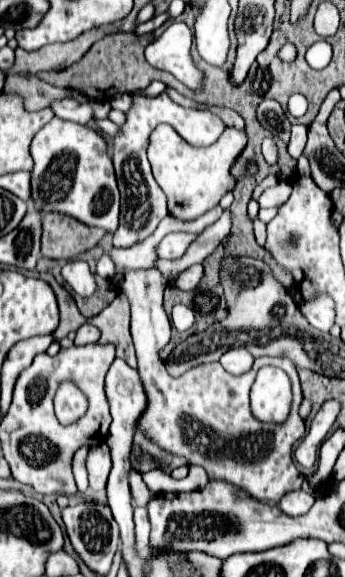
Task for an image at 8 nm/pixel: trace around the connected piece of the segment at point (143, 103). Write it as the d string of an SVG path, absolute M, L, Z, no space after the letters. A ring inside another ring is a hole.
M161 93L159 97L131 97L131 109L125 113L127 119L123 125L119 125L117 135L113 137L113 167L117 175L117 185L121 193L121 217L119 217L119 229L113 235L115 247L131 247L139 241L143 241L147 235L155 231L159 221L169 213L167 211L167 199L159 185L155 183L151 175L151 165L147 163L147 141L149 133L159 125L167 123L191 145L205 147L219 139L225 125L217 115L211 115L207 111L197 109L183 109L181 105L173 103L167 93Z

